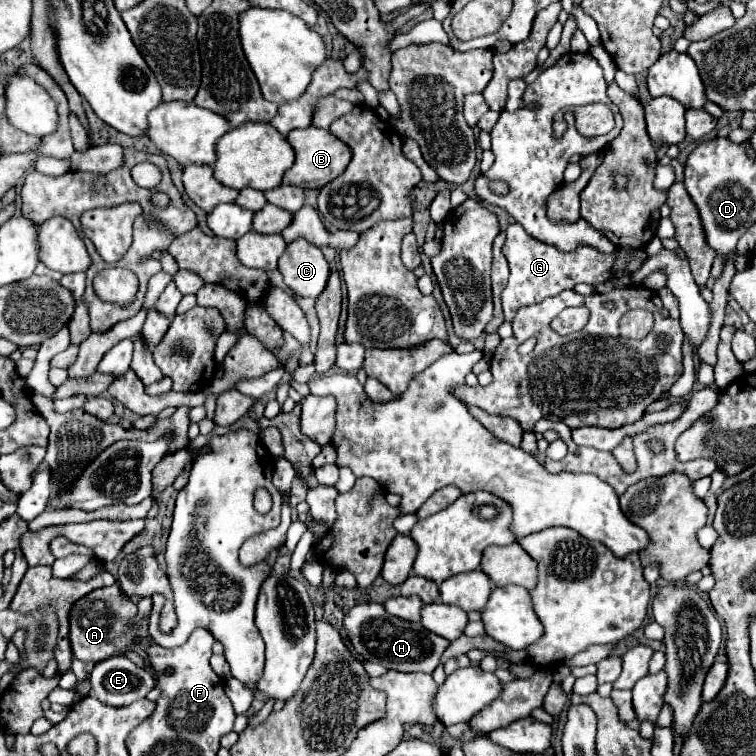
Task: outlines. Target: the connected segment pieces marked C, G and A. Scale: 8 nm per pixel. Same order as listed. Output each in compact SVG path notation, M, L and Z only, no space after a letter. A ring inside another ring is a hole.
M299 239L287 245L283 259L279 259L279 271L287 287L297 297L317 297L323 293L331 267L321 249Z
M511 223L507 227L507 241L503 245L503 255L509 261L509 281L503 289L503 313L505 321L513 321L515 313L525 305L541 303L547 297L559 295L565 289L573 289L577 283L605 283L611 277L615 257L611 253L601 253L595 247L579 245L577 249L565 253L555 245L547 245L535 237L531 237L519 223Z
M119 583L111 587L101 587L79 599L71 611L71 645L77 659L85 663L101 663L115 655L125 655L135 645L139 645L137 627L133 619L137 615L137 603L123 593Z

